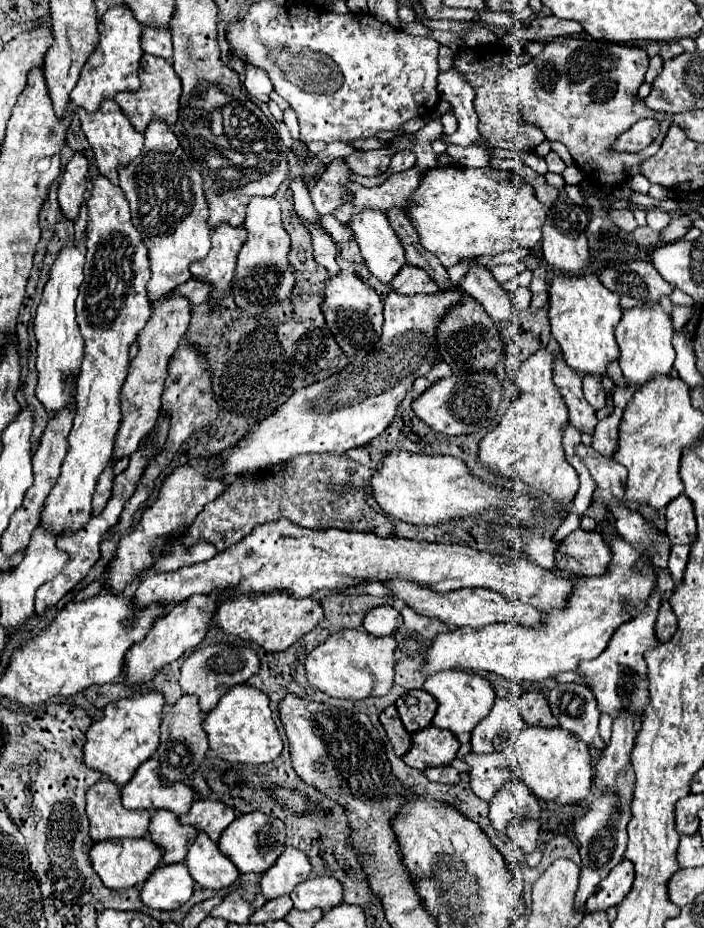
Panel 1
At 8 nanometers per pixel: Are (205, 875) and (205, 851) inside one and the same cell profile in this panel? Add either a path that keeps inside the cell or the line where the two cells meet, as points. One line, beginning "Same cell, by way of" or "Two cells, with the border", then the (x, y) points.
Same cell, by way of (201, 864)

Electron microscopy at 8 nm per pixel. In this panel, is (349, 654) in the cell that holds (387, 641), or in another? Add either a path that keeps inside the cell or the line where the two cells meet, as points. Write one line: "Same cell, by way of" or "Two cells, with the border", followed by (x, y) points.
Same cell, by way of (368, 654)

